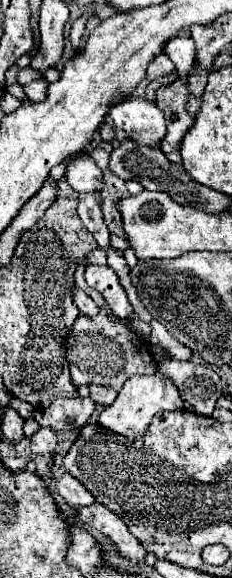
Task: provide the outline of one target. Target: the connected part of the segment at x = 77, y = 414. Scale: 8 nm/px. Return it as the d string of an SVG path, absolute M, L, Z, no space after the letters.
M56 398L47 408L37 409L33 416L41 427L75 430L88 422L94 410L95 403L88 398Z

